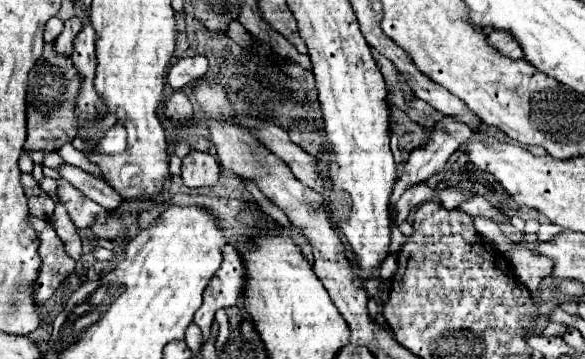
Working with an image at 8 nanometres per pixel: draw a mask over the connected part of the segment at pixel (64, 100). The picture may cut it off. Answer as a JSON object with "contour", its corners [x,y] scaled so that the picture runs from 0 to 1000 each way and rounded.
{"contour":[[[77,123],[74,156],[63,167],[60,189],[50,206],[50,251],[46,251],[46,396],[43,418],[74,418],[91,423],[101,418],[111,396],[125,396],[132,379],[132,329],[125,318],[128,273],[135,262],[138,212],[132,206],[121,162],[108,162],[94,145],[91,123]]]}

